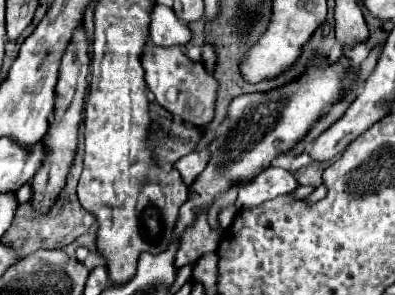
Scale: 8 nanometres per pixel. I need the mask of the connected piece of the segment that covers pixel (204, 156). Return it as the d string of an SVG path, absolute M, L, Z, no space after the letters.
M207 148L207 152L191 152L191 154L183 156L181 160L175 162L173 168L177 168L183 176L183 182L187 186L191 186L193 180L197 180L197 176L205 170L207 164L209 164L209 148Z

